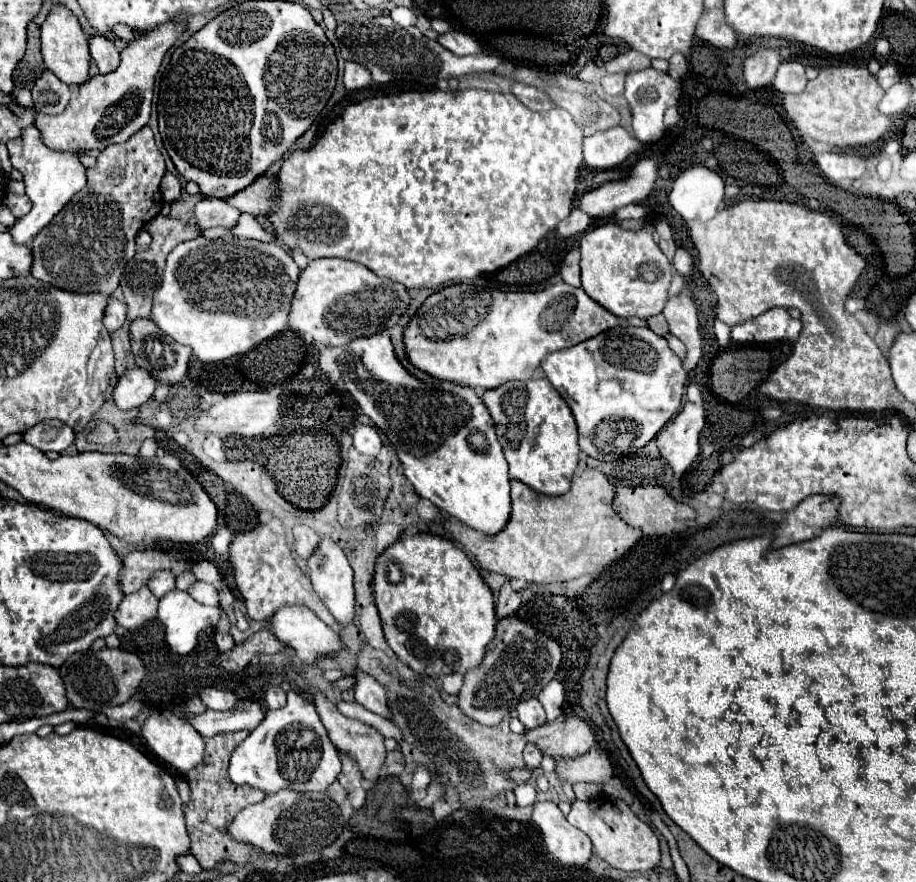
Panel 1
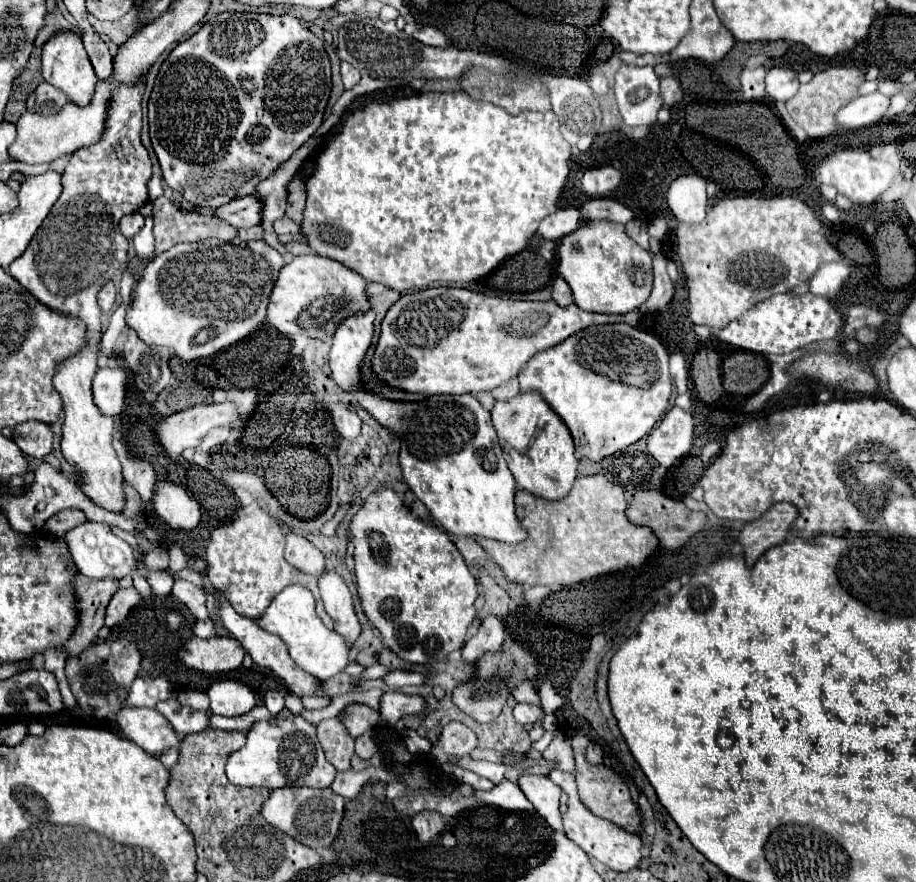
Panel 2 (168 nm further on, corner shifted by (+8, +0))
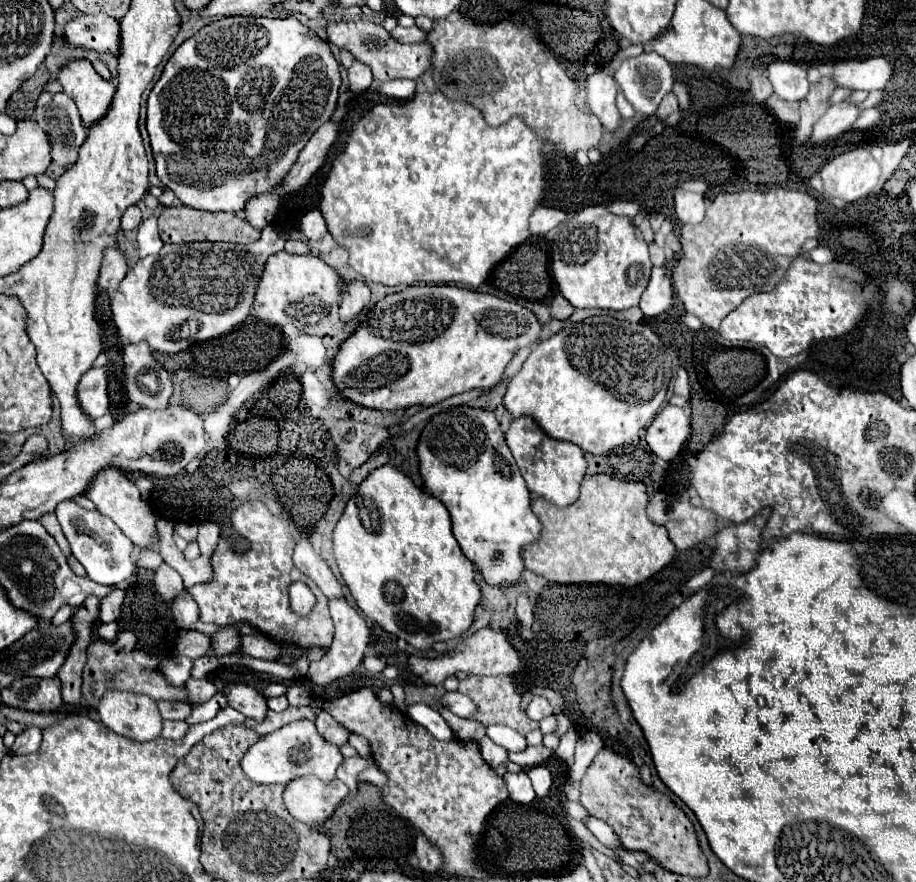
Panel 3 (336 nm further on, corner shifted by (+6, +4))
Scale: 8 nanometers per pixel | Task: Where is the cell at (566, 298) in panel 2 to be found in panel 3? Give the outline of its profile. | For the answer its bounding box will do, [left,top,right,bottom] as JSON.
[551,294,573,320]

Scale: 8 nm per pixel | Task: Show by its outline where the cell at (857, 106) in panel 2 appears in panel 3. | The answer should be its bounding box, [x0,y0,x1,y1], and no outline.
[811,102,861,144]

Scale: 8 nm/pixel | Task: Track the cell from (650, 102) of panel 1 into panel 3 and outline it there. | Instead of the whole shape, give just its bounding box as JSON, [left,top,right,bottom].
[615,52,673,116]

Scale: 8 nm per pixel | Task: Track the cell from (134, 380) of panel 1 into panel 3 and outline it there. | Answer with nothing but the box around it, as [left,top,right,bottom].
[79,368,109,420]

